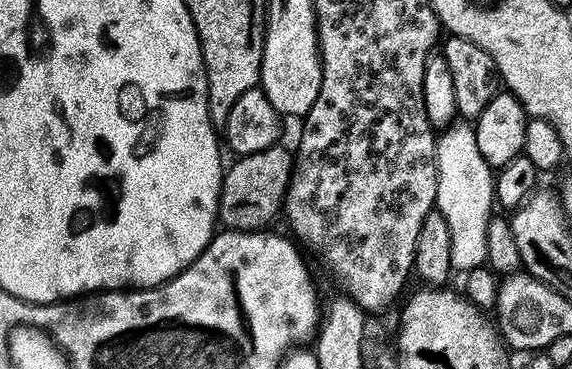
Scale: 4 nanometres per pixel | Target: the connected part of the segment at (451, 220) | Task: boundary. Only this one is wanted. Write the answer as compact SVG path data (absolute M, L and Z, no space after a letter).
M469 122L454 123L440 133L436 158L437 202L435 208L446 219L447 229L450 230L450 266L453 270L462 268L462 273L468 274L472 268L482 267L487 261L487 226L495 215L495 172L480 154L474 125Z

